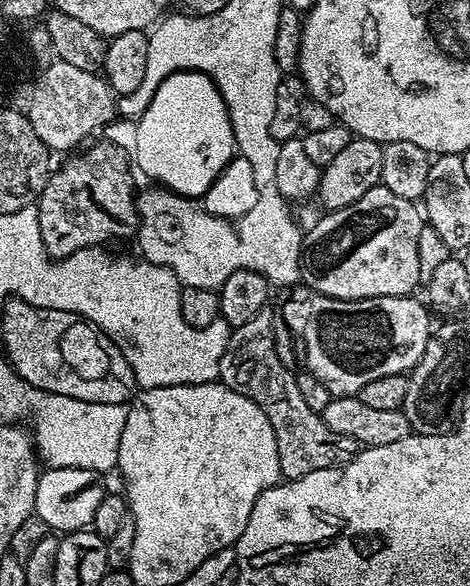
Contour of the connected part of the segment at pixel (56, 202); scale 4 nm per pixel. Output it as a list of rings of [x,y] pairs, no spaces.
[[[93,145],[86,153],[78,152],[73,155],[78,157],[71,158],[62,169],[57,167],[50,172],[46,186],[35,202],[39,215],[39,231],[50,257],[69,257],[80,249],[104,246],[104,241],[109,241],[112,237],[132,238],[136,234],[139,218],[135,192],[133,193],[133,177],[129,174],[129,165],[125,162],[124,155],[120,153],[122,150],[114,145]]]

